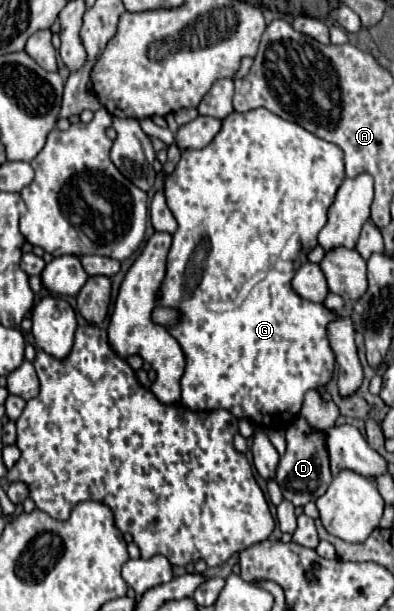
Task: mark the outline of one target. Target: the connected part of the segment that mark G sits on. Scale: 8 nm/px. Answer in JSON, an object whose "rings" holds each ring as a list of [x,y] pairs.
{"rings":[[[257,108],[257,110],[245,112],[245,114],[233,112],[231,116],[227,116],[227,120],[223,120],[221,130],[211,140],[209,146],[205,146],[201,150],[187,150],[185,154],[181,154],[181,160],[179,160],[175,172],[165,180],[167,204],[171,208],[179,228],[173,234],[173,246],[167,256],[167,274],[159,288],[157,304],[165,306],[165,308],[175,308],[179,312],[179,322],[169,326],[167,330],[179,342],[179,346],[185,354],[185,362],[187,362],[185,372],[181,376],[183,406],[187,406],[189,410],[195,410],[195,412],[207,412],[207,410],[211,412],[211,410],[223,408],[223,410],[229,410],[235,418],[247,418],[249,422],[253,422],[259,428],[283,430],[299,414],[305,392],[317,390],[317,388],[329,384],[329,380],[333,376],[333,368],[335,368],[335,354],[329,346],[327,324],[333,322],[337,318],[337,314],[333,310],[325,308],[323,304],[309,302],[309,300],[297,296],[291,288],[291,280],[293,280],[295,272],[299,270],[299,266],[303,262],[307,262],[307,254],[317,246],[317,234],[327,222],[327,208],[331,206],[331,200],[335,198],[335,192],[337,192],[339,184],[343,182],[343,178],[345,178],[343,152],[337,144],[331,144],[331,142],[307,132],[305,128],[301,128],[295,122],[279,118],[277,114],[273,114],[265,108]]]}

